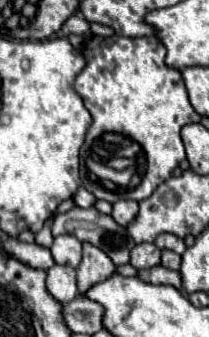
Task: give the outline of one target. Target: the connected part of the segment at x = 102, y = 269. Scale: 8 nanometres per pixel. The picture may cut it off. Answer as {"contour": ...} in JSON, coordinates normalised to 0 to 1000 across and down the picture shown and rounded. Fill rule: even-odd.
{"contour":[[[407,718],[397,724],[397,772],[368,795],[378,861],[407,866],[426,849],[502,831],[541,807],[550,807],[550,783],[531,777],[531,766],[483,736]]]}

